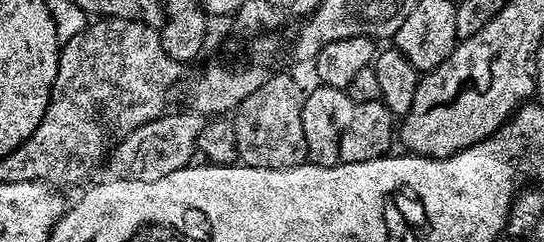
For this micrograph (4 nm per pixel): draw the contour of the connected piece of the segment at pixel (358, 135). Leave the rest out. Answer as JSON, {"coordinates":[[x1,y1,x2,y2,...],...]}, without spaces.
{"coordinates":[[318,84,305,94,303,111,303,135,309,148,308,160,314,165,342,165,359,163,367,159,386,156,389,144,395,141,395,118,380,100,371,103,355,103,348,92]]}

